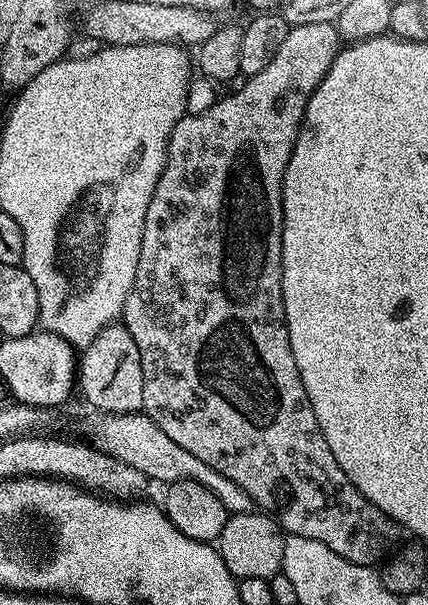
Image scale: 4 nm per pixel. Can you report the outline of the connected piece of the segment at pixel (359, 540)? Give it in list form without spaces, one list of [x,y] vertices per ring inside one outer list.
[[[316,22],[315,24],[299,24],[289,27],[283,44],[279,44],[279,52],[263,68],[263,72],[255,72],[244,79],[245,83],[234,94],[218,100],[214,106],[201,110],[198,114],[186,113],[175,124],[169,134],[169,147],[165,153],[165,167],[159,176],[159,184],[155,184],[155,192],[151,196],[151,204],[147,204],[147,216],[143,220],[143,240],[139,248],[139,268],[135,268],[135,284],[125,301],[123,324],[131,332],[135,344],[139,348],[139,364],[143,364],[143,404],[141,410],[179,448],[187,448],[191,456],[199,456],[203,464],[211,464],[215,472],[223,472],[227,480],[233,480],[251,496],[253,503],[270,518],[276,520],[286,535],[307,536],[307,540],[319,540],[319,544],[327,544],[331,552],[343,556],[343,560],[351,560],[360,566],[373,566],[380,563],[385,555],[398,545],[403,531],[391,516],[387,516],[375,504],[371,504],[347,480],[347,472],[339,468],[331,448],[327,448],[327,440],[323,440],[323,432],[319,428],[319,420],[315,420],[315,408],[311,408],[311,400],[307,400],[307,392],[303,388],[303,380],[299,376],[299,368],[295,368],[295,356],[291,352],[291,340],[285,323],[283,308],[283,288],[281,287],[281,237],[283,236],[283,204],[281,203],[281,185],[285,179],[285,169],[297,136],[301,133],[301,121],[313,89],[323,80],[332,61],[339,51],[339,35],[336,25],[332,22]]]

